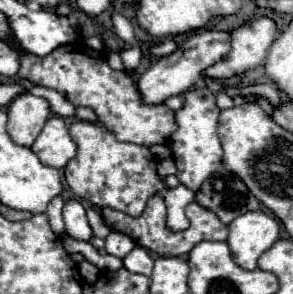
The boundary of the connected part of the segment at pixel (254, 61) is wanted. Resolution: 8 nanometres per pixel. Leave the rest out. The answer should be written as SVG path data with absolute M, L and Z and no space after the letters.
M257 19L249 25L237 27L235 31L231 31L231 35L231 51L221 61L205 69L207 77L227 79L247 69L259 67L277 37L277 27L271 19Z

